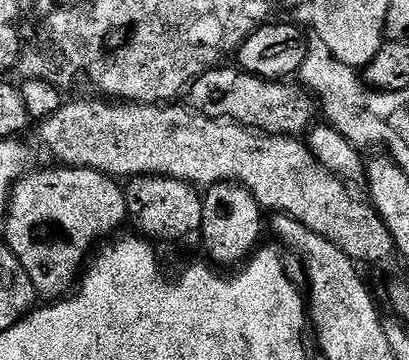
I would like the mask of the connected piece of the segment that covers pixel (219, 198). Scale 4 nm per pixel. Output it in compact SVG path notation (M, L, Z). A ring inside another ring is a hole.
M213 184L207 191L202 197L202 225L198 232L209 255L207 258L220 267L234 264L237 266L257 248L264 217L262 208L254 196L240 184Z

